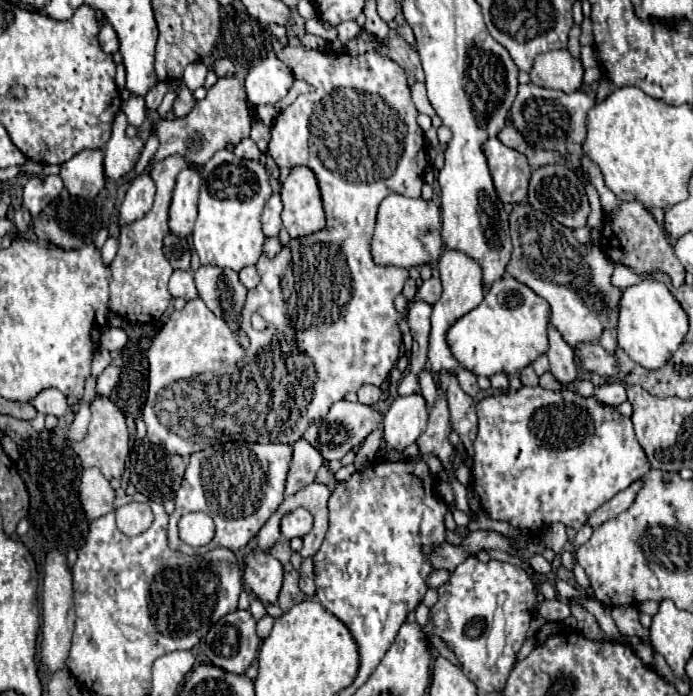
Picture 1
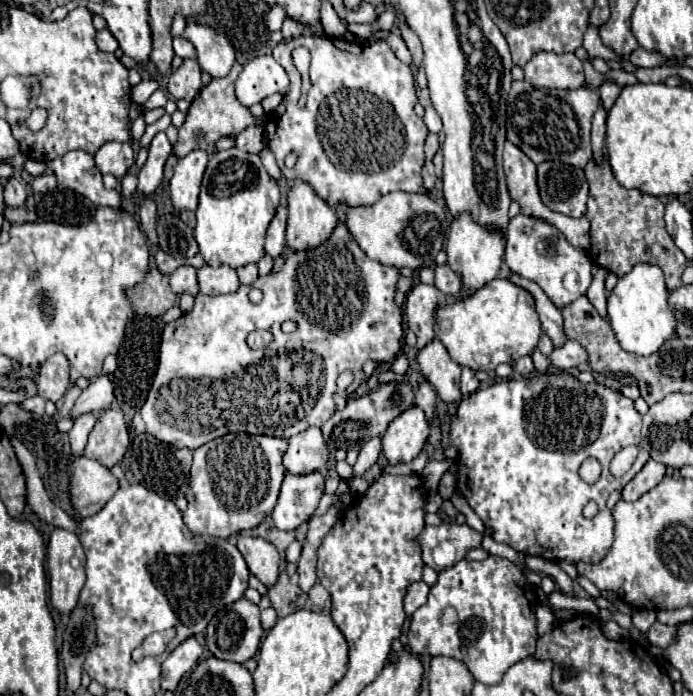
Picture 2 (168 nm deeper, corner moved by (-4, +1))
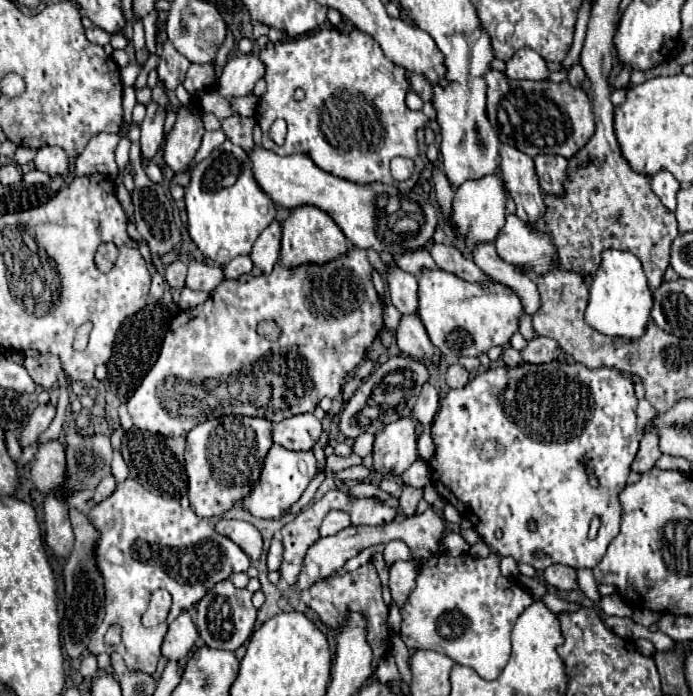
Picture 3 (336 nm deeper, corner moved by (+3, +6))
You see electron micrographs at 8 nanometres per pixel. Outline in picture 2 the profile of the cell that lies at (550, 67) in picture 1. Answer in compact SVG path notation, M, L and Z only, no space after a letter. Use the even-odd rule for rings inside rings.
M538 52L524 66L526 82L532 82L536 88L562 88L574 90L584 86L582 62L574 54L556 54L556 52Z

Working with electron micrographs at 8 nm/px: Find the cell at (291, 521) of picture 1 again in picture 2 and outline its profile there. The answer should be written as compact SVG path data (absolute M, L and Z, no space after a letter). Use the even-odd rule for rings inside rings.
M286 472L276 510L272 512L278 530L296 530L308 522L324 494L324 478L320 472L292 476Z

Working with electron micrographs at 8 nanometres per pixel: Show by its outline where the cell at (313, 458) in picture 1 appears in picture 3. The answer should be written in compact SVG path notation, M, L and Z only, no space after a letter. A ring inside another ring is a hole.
M313 413L293 415L279 423L273 423L273 441L287 449L311 451L321 437L321 421Z

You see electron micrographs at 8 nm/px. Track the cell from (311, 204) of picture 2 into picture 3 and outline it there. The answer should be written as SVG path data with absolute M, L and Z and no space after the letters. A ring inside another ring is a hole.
M297 207L289 213L283 223L283 241L281 241L281 263L287 269L307 265L307 263L329 263L347 253L347 239L335 221L317 207Z

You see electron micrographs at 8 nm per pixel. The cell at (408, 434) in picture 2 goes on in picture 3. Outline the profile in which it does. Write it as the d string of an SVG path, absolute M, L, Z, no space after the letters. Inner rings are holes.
M409 417L389 423L383 433L375 435L375 445L373 445L373 471L379 477L401 477L419 457L417 453L417 433L415 425Z

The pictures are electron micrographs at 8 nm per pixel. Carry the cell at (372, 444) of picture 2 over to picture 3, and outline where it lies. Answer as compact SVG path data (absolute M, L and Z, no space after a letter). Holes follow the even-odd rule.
M371 433L359 435L359 437L355 439L355 443L353 443L353 451L355 451L359 457L369 455L371 449L373 449L373 435L371 435Z

